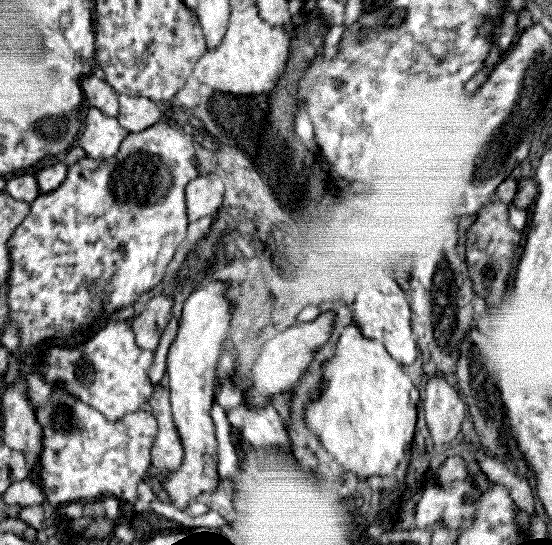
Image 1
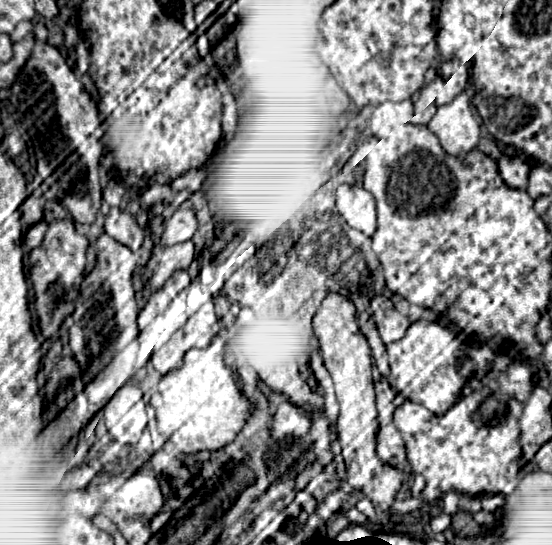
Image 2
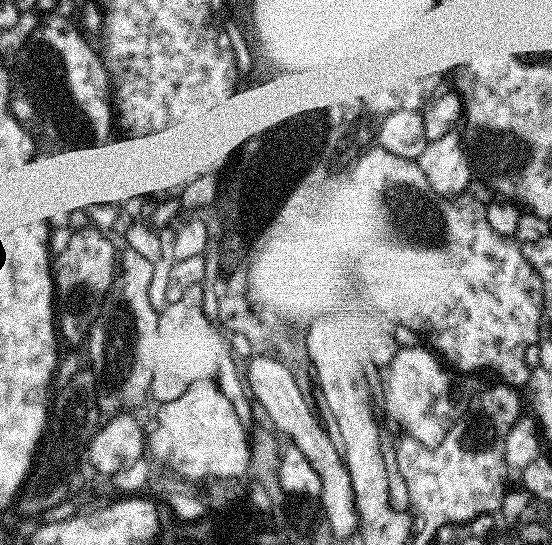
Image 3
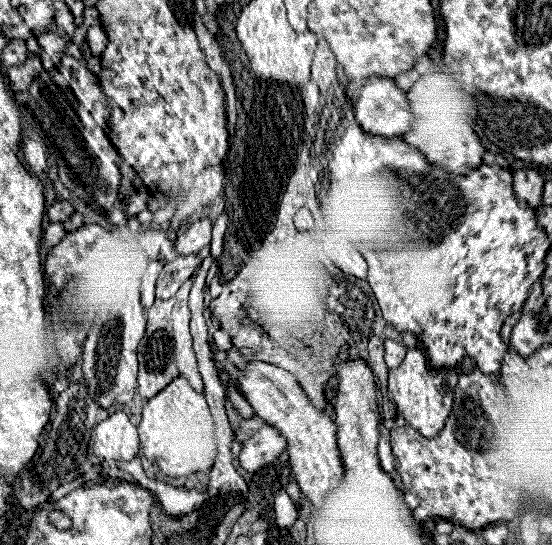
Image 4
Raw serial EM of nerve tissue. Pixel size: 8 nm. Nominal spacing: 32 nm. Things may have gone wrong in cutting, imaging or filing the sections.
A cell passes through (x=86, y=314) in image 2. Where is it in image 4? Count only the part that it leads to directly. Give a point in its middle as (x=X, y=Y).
(x=111, y=348)

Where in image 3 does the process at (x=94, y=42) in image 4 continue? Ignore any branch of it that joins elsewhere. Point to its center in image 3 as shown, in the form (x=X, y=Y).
(x=92, y=18)

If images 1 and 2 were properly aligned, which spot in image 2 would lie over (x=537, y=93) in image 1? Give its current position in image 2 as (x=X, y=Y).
(x=36, y=108)

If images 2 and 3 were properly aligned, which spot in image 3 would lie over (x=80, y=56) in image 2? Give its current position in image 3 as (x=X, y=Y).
(x=90, y=21)

